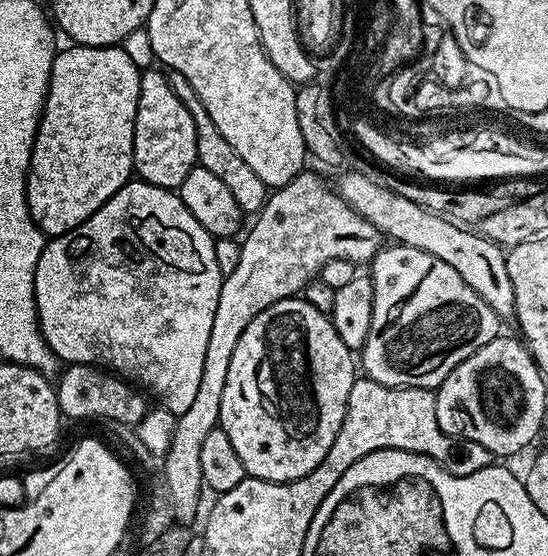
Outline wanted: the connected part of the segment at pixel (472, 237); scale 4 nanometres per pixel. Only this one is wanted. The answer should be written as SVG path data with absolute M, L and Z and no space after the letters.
M360 172L346 173L340 181L335 181L334 187L354 211L362 214L366 222L380 231L381 237L397 244L426 250L426 254L434 254L434 258L442 258L446 266L454 266L454 270L462 274L462 282L477 292L482 302L486 302L486 306L490 306L490 310L494 310L501 321L508 322L508 319L511 321L515 317L514 286L510 282L510 270L506 270L508 258L501 245L486 239L479 231L463 223L416 205L384 184L375 184L370 177Z

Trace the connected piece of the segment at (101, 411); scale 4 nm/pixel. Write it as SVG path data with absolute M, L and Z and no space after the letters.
M69 364L63 370L54 387L60 411L67 419L69 416L72 420L112 420L113 425L135 426L148 413L150 404L144 401L145 393L129 381L95 364Z

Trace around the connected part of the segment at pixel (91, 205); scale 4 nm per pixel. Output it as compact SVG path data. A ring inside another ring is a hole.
M81 44L79 46L68 46L68 49L66 49L65 52L64 49L57 51L56 57L54 58L52 73L50 74L50 82L48 83L48 93L44 99L44 108L40 111L40 125L36 131L36 141L32 147L32 161L28 167L28 209L32 215L33 222L37 224L41 232L44 233L45 237L51 238L53 236L61 236L70 230L74 230L79 224L81 224L82 221L89 220L92 215L97 212L98 209L100 209L101 206L103 206L103 204L105 204L105 202L107 202L107 200L121 188L121 186L123 186L123 184L128 183L130 177L133 175L134 169L132 166L132 151L134 150L134 126L136 125L136 115L138 114L138 90L140 89L140 74L141 69L136 68L134 62L130 60L129 55L126 54L125 50L123 50L120 46L113 46L110 48L91 48L90 46Z

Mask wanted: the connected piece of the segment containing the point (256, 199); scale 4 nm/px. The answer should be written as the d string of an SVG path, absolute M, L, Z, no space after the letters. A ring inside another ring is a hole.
M169 71L167 77L174 94L178 94L178 98L182 98L182 106L186 106L186 110L190 110L190 118L194 118L196 141L198 142L196 158L199 167L210 170L210 174L222 178L222 182L226 182L226 186L230 186L230 190L234 194L234 202L238 202L241 213L259 213L264 206L264 201L270 195L269 188L262 182L262 178L258 178L258 174L254 174L254 170L250 170L250 166L246 166L246 162L242 162L242 158L238 158L238 154L234 154L234 146L230 146L230 142L226 142L226 138L222 138L222 134L218 134L218 126L214 126L214 122L210 122L210 114L206 114L206 106L202 106L202 102L194 94L194 86L190 86L190 82L186 82L186 78L182 78L182 74L177 72Z

